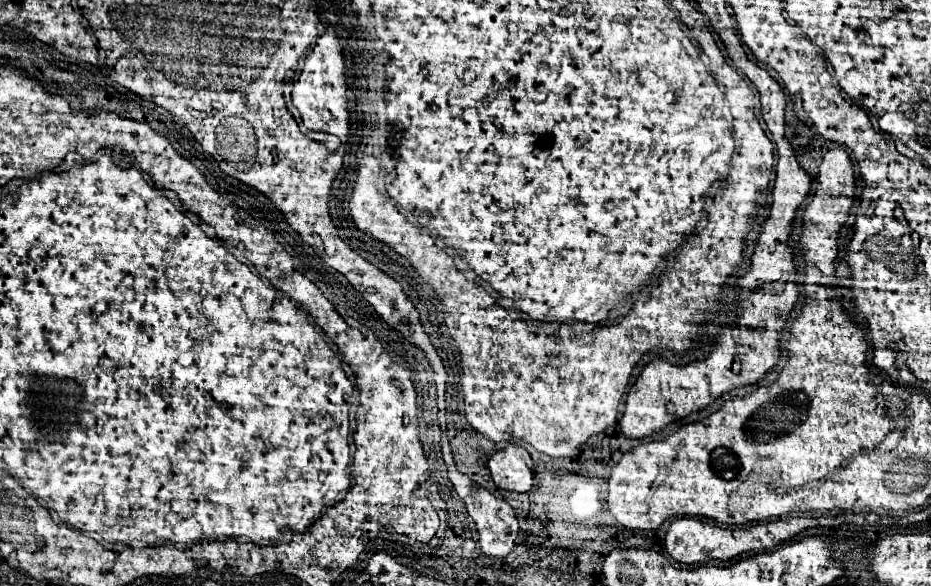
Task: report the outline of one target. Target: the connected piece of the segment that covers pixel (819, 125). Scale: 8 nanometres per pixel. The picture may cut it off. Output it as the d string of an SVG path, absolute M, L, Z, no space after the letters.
M846 102L844 108L816 108L816 112L806 112L806 116L816 116L816 132L826 140L838 142L848 148L848 138L858 126L870 124L869 115L864 108Z

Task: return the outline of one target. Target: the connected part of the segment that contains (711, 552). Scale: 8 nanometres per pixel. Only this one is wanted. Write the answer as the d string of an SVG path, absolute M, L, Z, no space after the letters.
M682 516L676 518L664 538L664 548L666 552L676 560L676 562L702 562L702 560L730 560L742 552L758 552L758 550L768 550L774 544L792 538L796 532L802 530L802 526L808 526L808 518L778 518L774 522L758 522L752 524L750 528L720 528L716 524L702 522L700 518L692 516Z

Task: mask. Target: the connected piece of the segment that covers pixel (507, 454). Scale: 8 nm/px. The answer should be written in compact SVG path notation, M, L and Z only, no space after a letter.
M508 444L506 448L498 450L488 460L488 468L494 484L502 490L528 492L534 486L532 458L518 444Z

